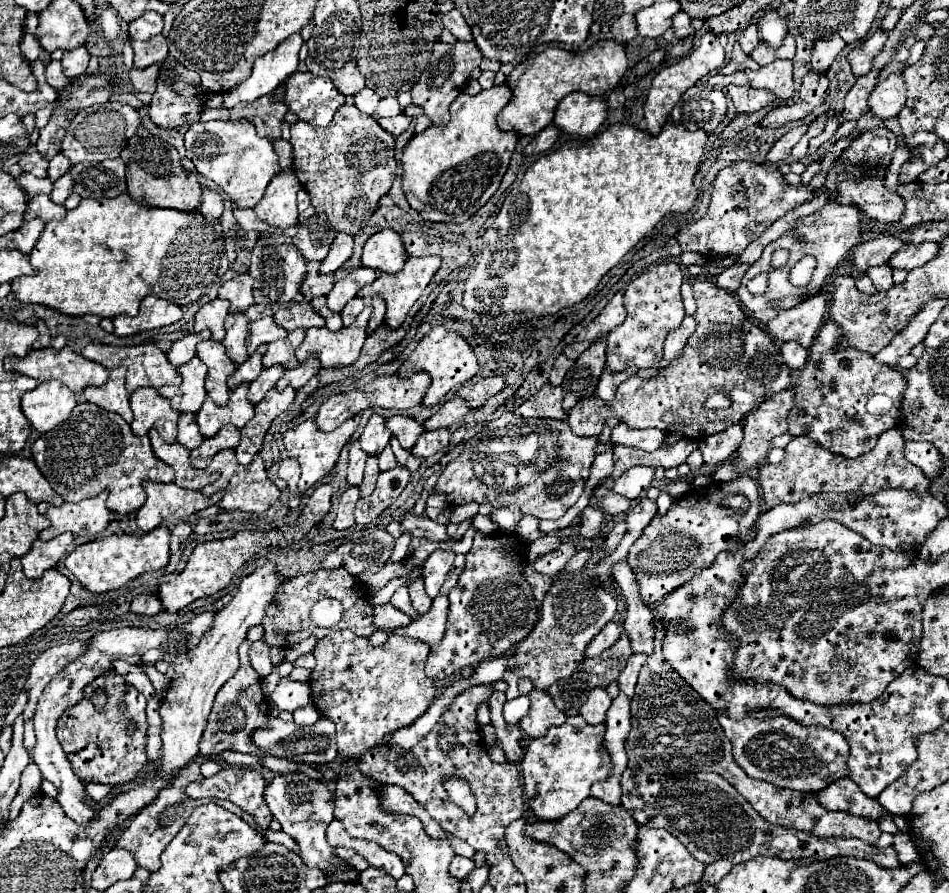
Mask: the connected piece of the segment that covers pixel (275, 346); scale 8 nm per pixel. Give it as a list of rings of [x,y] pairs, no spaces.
[[[295,329],[285,339],[269,343],[267,353],[263,355],[263,367],[283,365],[285,369],[295,369],[299,365],[299,361],[295,359],[295,349],[303,343],[303,337],[305,337],[305,331]]]

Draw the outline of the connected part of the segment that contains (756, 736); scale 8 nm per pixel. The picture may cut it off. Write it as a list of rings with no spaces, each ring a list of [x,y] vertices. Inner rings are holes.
[[[719,711],[719,723],[733,745],[735,763],[751,777],[767,781],[775,787],[787,787],[795,791],[821,791],[837,779],[849,777],[849,747],[843,735],[829,729],[805,729],[787,717],[773,715],[767,719],[745,717],[733,721]]]

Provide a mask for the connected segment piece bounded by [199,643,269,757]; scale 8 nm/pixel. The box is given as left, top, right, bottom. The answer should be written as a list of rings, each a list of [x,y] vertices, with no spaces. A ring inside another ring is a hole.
[[[243,643],[239,647],[239,659],[241,667],[239,671],[219,689],[213,709],[209,713],[205,733],[201,737],[201,755],[219,755],[221,751],[241,751],[249,755],[265,755],[255,743],[253,743],[253,733],[257,729],[263,729],[269,721],[269,703],[265,703],[265,695],[261,691],[261,677],[255,673],[255,669],[249,663],[249,645]],[[225,697],[235,697],[233,703],[225,703]]]

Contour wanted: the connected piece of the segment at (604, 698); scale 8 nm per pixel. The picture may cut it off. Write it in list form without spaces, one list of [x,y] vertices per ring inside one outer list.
[[[597,687],[589,693],[587,701],[579,707],[579,713],[585,717],[587,723],[597,725],[597,723],[605,723],[605,713],[607,713],[609,707],[611,707],[609,693],[605,689]]]

